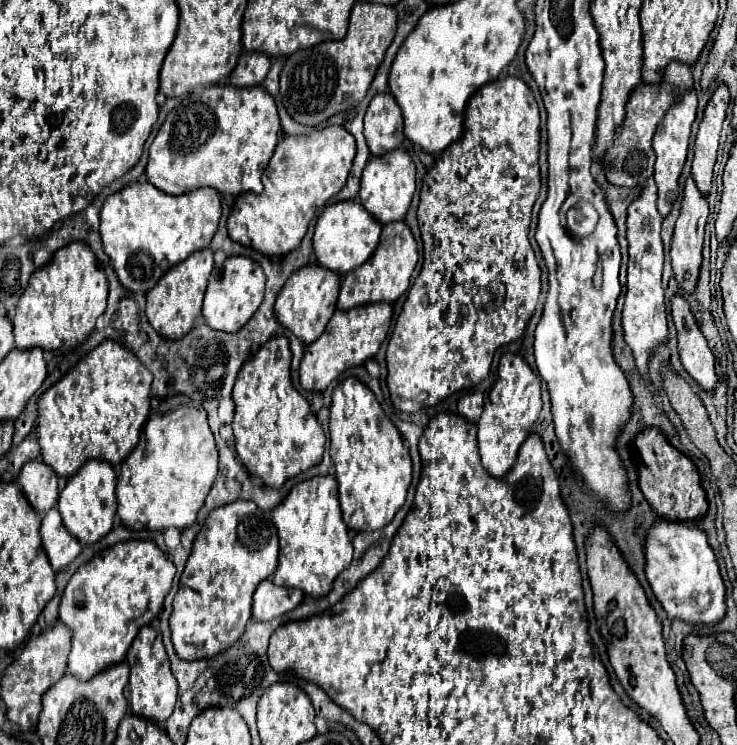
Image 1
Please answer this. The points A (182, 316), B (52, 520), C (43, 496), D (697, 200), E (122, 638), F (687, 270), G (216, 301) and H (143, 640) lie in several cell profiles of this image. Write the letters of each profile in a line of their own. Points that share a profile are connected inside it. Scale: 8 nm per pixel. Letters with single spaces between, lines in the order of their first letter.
A
B
C
D F
E
G
H

